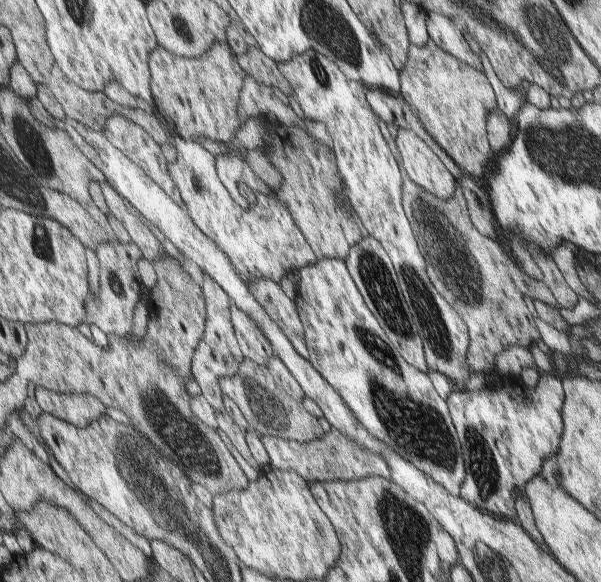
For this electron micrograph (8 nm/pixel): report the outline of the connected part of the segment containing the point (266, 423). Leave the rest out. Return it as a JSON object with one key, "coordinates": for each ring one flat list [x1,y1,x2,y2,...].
{"coordinates":[[245,358,240,364,238,374,234,374,232,378,222,378,222,388,240,408,249,424,249,430,259,436,268,435,299,443,312,442,324,436,318,418,310,415,302,405,302,401,294,400,288,391,277,383,267,365,262,366]]}

